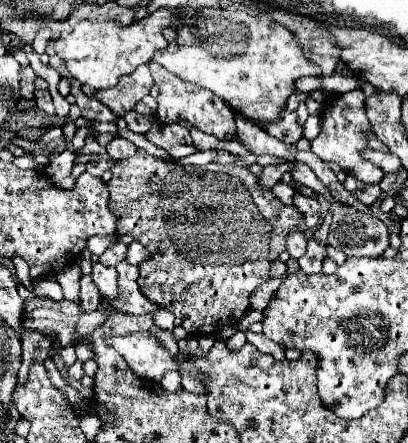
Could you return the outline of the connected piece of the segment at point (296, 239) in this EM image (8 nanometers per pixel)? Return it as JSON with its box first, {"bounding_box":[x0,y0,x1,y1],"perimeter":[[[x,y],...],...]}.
{"bounding_box":[286,228,306,258],"perimeter":[[[292,228],[288,238],[286,238],[286,252],[290,254],[290,258],[300,258],[306,252],[306,236],[302,230]]]}

